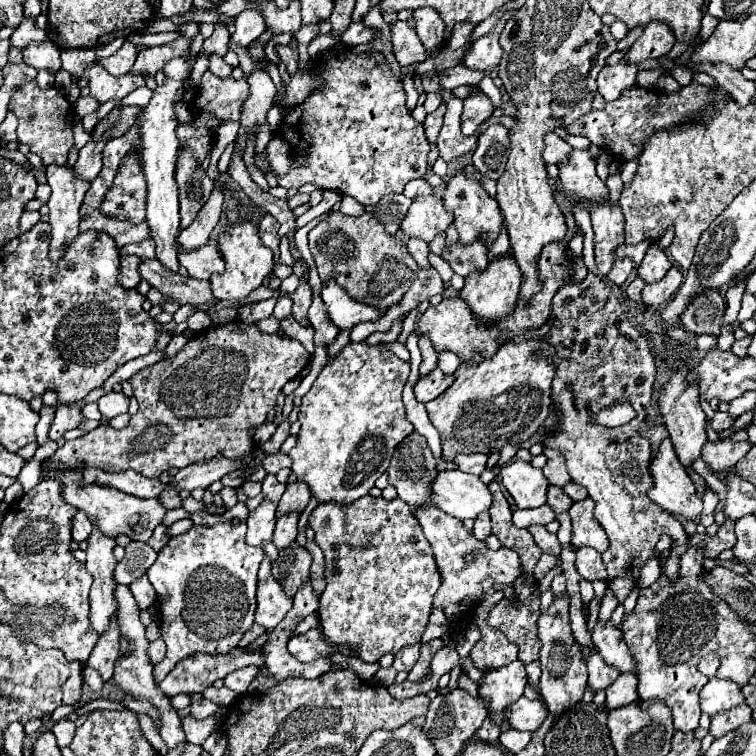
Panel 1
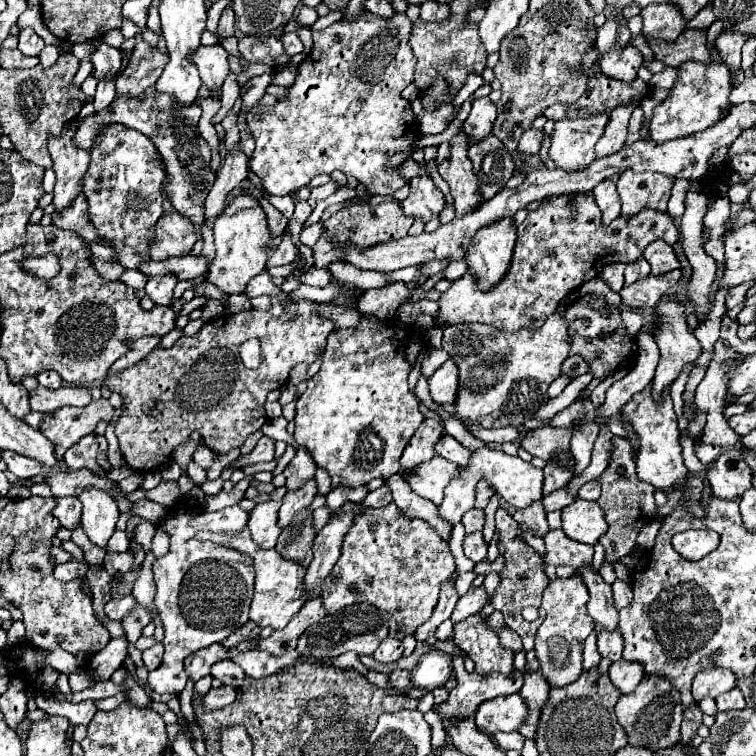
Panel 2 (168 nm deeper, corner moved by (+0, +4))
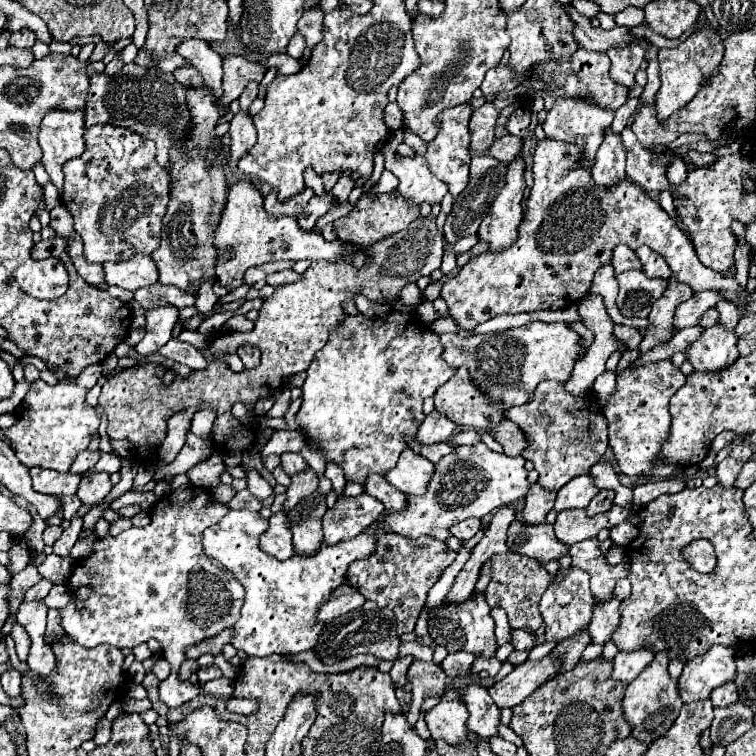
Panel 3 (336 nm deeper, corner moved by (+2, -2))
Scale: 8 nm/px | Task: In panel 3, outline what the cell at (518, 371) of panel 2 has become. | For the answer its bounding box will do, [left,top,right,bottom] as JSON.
[439,322,581,408]

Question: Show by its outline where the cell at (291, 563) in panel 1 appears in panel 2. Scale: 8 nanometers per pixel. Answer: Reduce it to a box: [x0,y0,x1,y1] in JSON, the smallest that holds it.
[275,510,315,568]

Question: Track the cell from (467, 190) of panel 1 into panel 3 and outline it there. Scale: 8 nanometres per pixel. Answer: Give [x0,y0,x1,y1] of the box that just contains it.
[425,104,471,198]

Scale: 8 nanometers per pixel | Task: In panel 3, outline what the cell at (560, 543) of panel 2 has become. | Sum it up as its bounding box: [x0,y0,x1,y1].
[507,520,567,564]

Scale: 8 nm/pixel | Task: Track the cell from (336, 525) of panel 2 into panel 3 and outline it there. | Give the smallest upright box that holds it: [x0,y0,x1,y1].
[323,494,385,546]

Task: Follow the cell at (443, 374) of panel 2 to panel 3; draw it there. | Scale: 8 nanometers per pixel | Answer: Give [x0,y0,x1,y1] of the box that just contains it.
[435,366,501,432]

